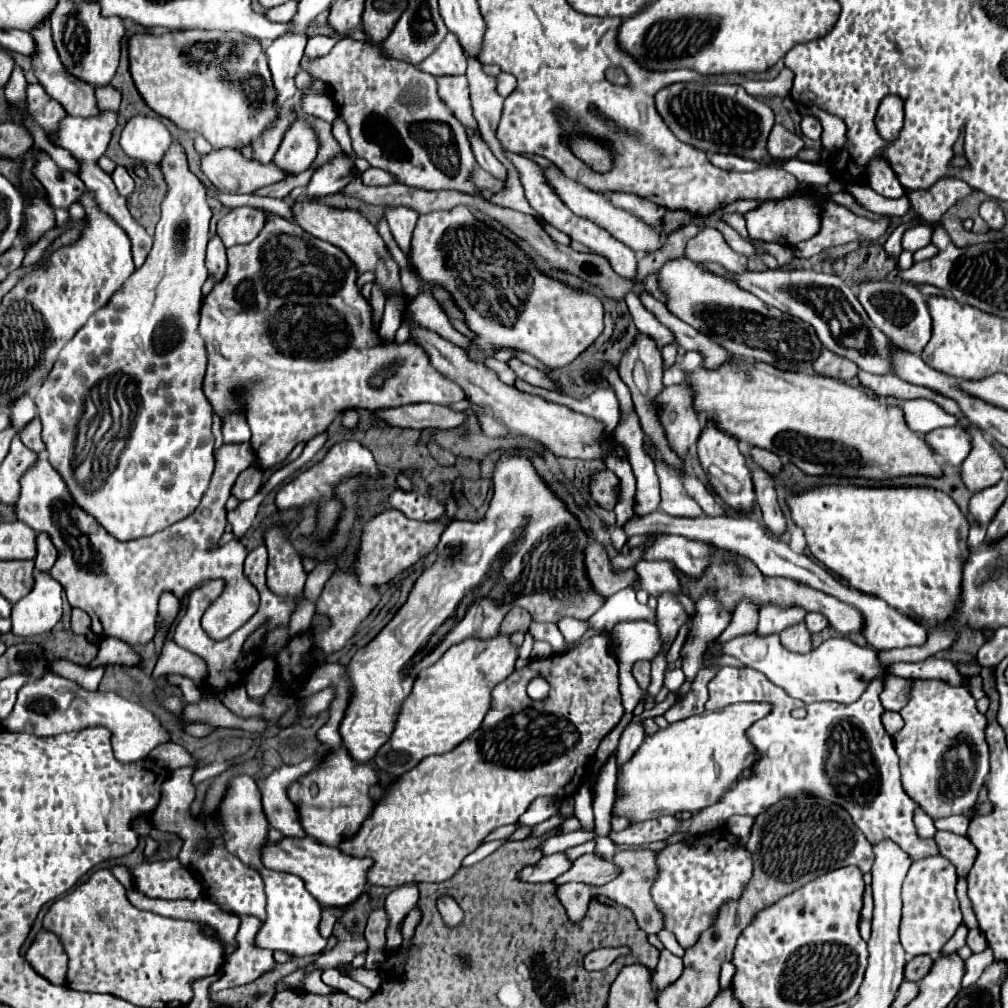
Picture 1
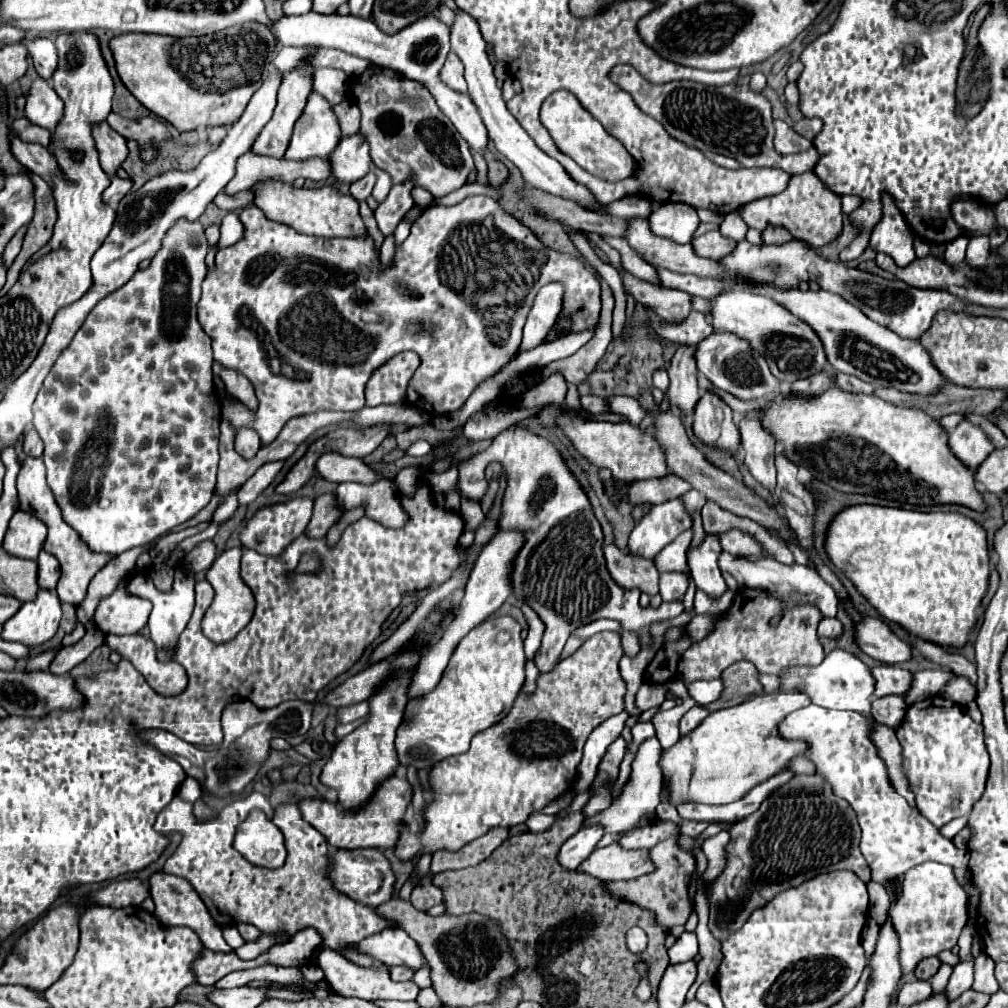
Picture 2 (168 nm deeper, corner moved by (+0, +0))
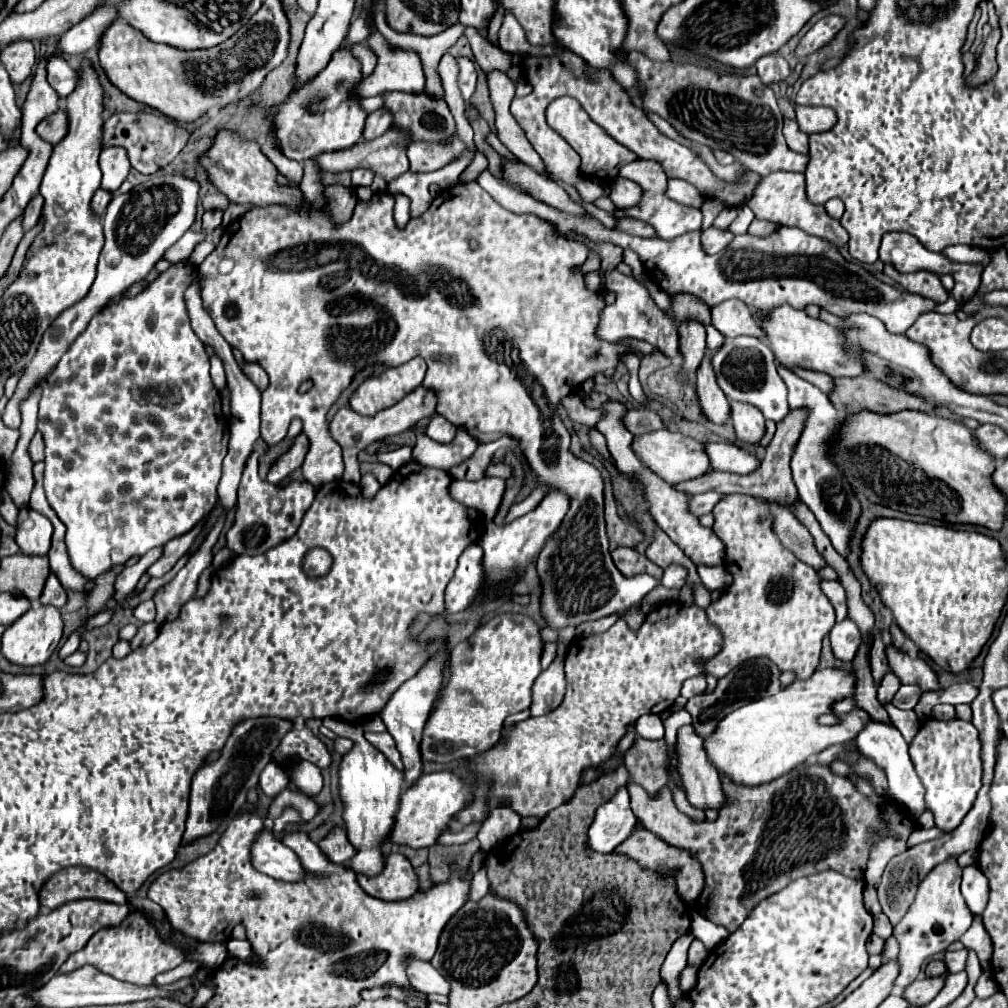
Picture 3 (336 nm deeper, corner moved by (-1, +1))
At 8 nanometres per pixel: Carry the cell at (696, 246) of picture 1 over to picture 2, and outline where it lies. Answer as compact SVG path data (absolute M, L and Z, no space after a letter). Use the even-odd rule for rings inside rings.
M707 232L703 236L697 236L691 244L693 244L693 250L697 252L697 256L719 260L719 258L727 256L735 248L737 242L733 238L725 238L721 232Z

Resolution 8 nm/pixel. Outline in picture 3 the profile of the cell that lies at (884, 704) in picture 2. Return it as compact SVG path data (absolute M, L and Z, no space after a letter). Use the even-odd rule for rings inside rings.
M892 671L886 673L886 677L882 679L882 683L880 683L880 687L878 687L878 701L880 701L882 705L890 703L890 701L894 699L898 687L900 687L900 679L898 679Z

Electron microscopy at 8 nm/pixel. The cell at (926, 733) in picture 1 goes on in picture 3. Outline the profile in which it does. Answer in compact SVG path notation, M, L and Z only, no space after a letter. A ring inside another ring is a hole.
M930 717L924 723L920 723L920 729L910 743L910 759L926 789L926 809L932 811L936 827L952 831L962 823L964 815L970 811L976 793L982 787L980 751L982 741L978 739L978 729L970 721L940 721Z

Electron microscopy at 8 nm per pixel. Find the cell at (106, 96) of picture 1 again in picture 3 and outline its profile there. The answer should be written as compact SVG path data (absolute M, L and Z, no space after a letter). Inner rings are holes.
M157 112L146 113L114 113L104 123L104 145L120 145L126 147L130 163L142 175L154 175L160 167L166 167L186 145L190 131L176 121L164 117Z

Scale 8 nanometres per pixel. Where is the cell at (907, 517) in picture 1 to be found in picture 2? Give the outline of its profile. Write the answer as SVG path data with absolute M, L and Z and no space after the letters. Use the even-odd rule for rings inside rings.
M849 506L829 526L827 552L833 564L855 584L855 588L891 622L897 622L909 636L939 644L943 648L963 648L969 632L977 626L981 600L989 582L987 532L959 512L925 514L901 508Z

